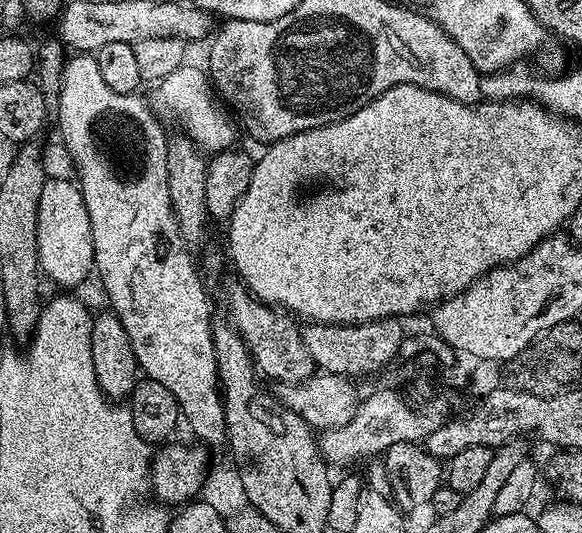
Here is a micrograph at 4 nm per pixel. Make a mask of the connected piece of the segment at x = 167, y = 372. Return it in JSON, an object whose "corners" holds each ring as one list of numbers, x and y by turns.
{"corners":[[73,54,65,62,60,82,59,138,72,155,78,172,78,186,86,201,86,213,90,213,94,241,92,261,95,274,100,274,100,283,108,294,107,306,116,312,122,325,126,325,139,370,174,393,186,427,188,423,189,429,201,439,197,440,212,448,223,444,226,439,224,400,218,386,216,350,212,344,214,312,197,260,195,263,188,252,191,251,189,244,185,243,178,229,178,221,170,205,170,185,166,181,169,136,164,135,165,124,140,97,136,93,114,93,114,89,102,81,95,54]]}

